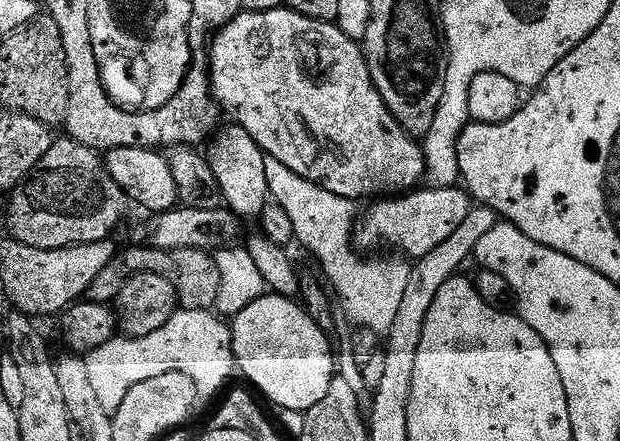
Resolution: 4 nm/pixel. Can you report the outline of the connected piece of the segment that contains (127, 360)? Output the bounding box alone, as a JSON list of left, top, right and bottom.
[86,309,237,413]

